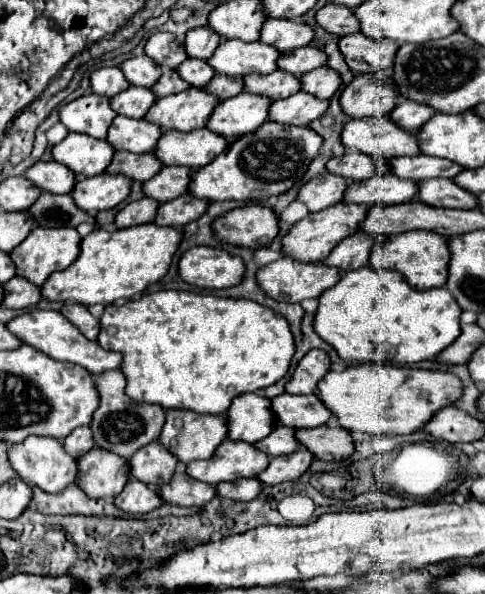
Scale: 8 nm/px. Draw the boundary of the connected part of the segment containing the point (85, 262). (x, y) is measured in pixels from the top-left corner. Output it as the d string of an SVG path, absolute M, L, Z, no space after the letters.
M154 223L136 225L128 229L94 229L80 243L78 259L64 271L52 273L46 283L40 287L42 299L58 303L82 303L86 307L100 303L112 305L116 299L134 299L150 283L160 281L170 267L172 255L178 249L182 239L180 229L158 227Z

